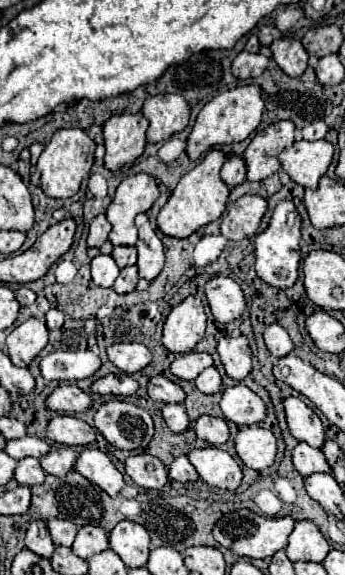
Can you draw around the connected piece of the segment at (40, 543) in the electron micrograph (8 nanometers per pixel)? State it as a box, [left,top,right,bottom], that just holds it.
[25,520,55,558]

